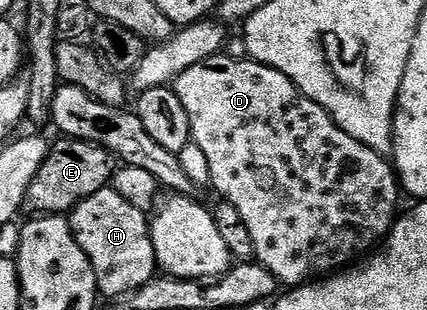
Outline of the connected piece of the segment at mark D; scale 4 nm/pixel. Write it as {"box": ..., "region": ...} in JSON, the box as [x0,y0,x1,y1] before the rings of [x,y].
{"box":[174,53,402,285],"region":[[[227,53],[211,55],[205,63],[196,63],[176,76],[174,90],[178,101],[182,101],[182,109],[186,109],[186,117],[190,121],[191,142],[196,143],[198,149],[202,149],[206,162],[210,165],[210,187],[220,194],[219,198],[223,202],[238,209],[238,217],[242,217],[250,233],[255,262],[261,263],[267,271],[274,273],[277,284],[300,285],[313,277],[327,276],[333,269],[347,268],[353,261],[371,252],[392,230],[392,224],[398,218],[396,206],[399,205],[400,199],[402,200],[402,188],[396,178],[393,164],[385,156],[374,153],[374,149],[362,145],[362,141],[354,141],[354,137],[343,131],[326,113],[326,109],[322,109],[322,105],[310,101],[310,97],[301,95],[300,90],[290,81],[290,77],[286,77],[278,69],[247,57],[231,59]]]}

